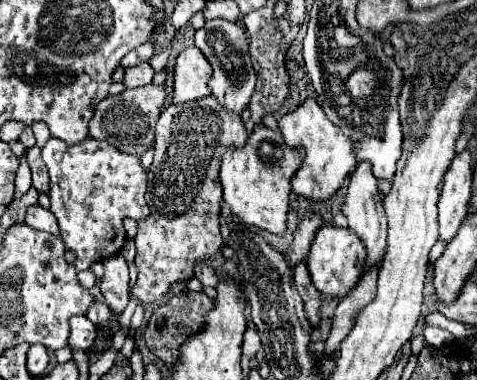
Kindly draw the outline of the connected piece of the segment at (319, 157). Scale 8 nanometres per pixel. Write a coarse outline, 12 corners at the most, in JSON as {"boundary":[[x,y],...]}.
{"boundary":[[314,99],[278,119],[304,157],[296,195],[328,199],[356,165],[352,139]]}

